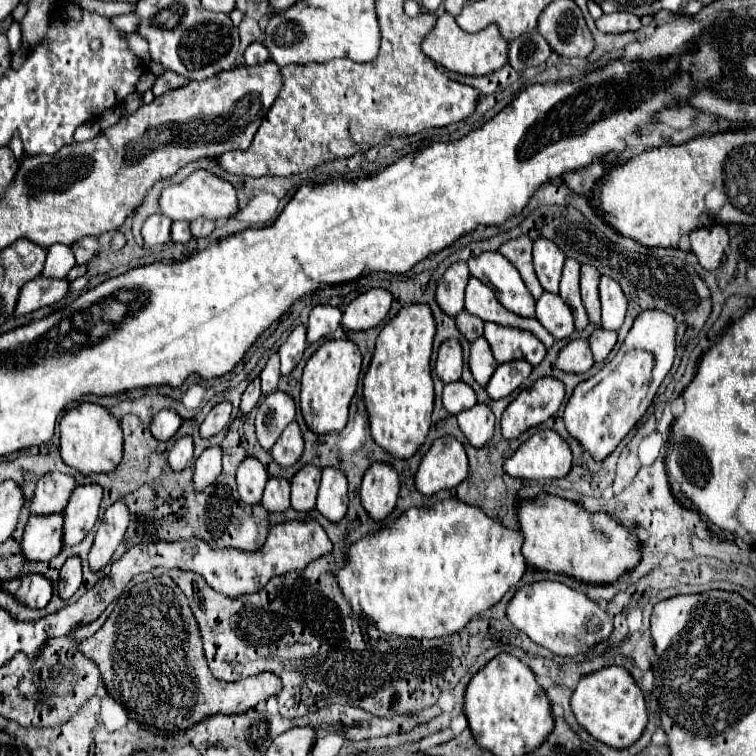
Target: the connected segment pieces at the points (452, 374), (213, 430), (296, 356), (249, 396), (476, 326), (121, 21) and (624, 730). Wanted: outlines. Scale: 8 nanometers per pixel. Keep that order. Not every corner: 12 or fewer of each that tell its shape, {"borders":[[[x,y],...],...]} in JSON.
{"borders":[[[458,339],[440,345],[436,373],[444,383],[462,377]],[[232,403],[214,405],[200,425],[202,437],[218,435],[230,423]],[[300,325],[278,349],[280,373],[290,375],[306,349]],[[260,379],[250,381],[242,395],[240,411],[250,413],[258,405]],[[468,311],[456,315],[456,327],[468,341],[484,333],[484,321]],[[118,15],[112,17],[116,29],[132,33],[136,29],[136,17]],[[618,665],[584,675],[570,705],[614,749],[642,735],[640,687]]]}

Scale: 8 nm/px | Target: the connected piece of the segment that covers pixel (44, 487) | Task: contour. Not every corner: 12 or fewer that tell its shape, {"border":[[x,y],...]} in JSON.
{"border":[[48,473],[36,485],[30,511],[62,513],[74,477]]}

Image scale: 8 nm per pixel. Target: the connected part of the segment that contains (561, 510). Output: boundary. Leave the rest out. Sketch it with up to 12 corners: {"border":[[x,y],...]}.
{"border":[[542,493],[520,501],[526,563],[612,583],[640,559],[628,527]]}

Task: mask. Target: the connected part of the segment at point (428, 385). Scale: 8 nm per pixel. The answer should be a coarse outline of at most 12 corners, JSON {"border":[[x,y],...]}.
{"border":[[402,307],[364,375],[372,437],[400,459],[430,429],[436,319]]}

